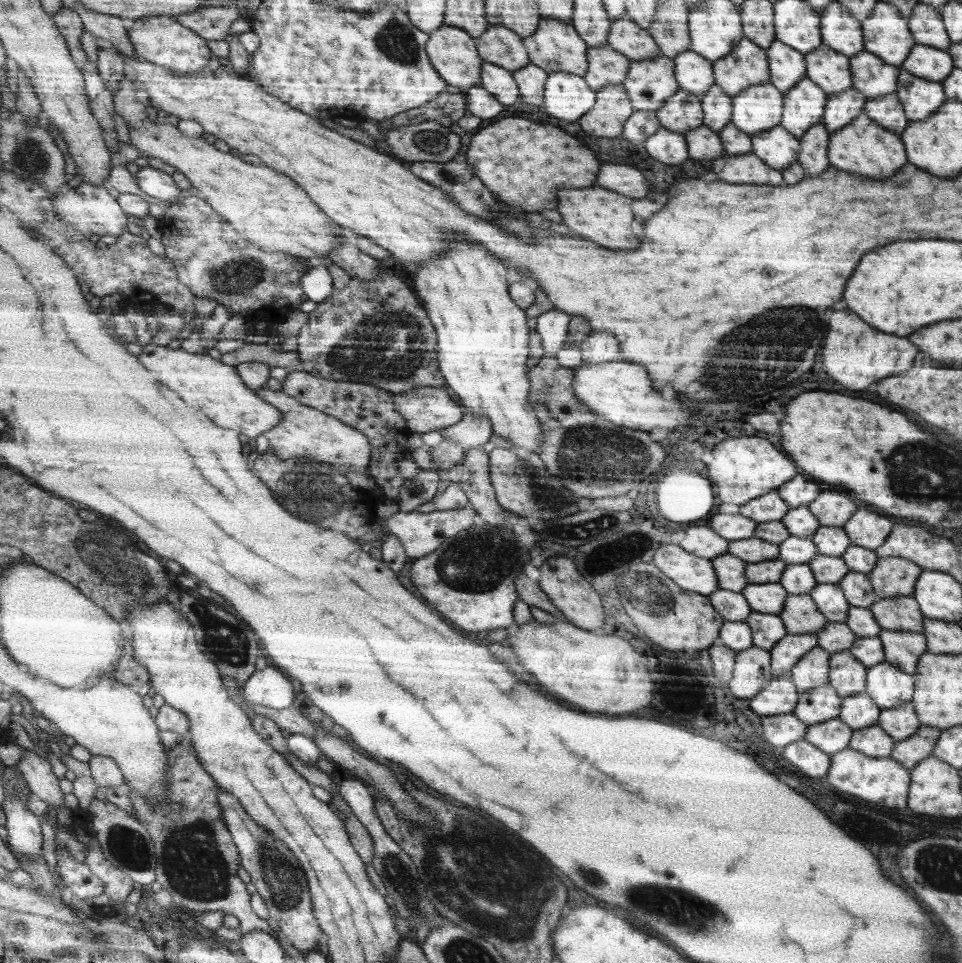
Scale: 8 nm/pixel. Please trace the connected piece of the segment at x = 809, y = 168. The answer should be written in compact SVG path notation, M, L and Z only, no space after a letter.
M820 123L808 130L801 141L801 152L797 163L805 167L808 174L822 174L830 168L828 164L828 142L830 133L824 124Z

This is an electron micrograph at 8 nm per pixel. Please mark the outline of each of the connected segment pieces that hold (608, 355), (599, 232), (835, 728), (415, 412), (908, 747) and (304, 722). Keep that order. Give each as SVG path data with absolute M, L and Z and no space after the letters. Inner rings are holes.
M594 331L584 341L578 344L582 350L584 363L598 364L610 361L618 361L618 348L616 338L606 332Z
M592 186L592 188L578 188L578 190L562 190L558 194L558 212L570 230L576 234L598 242L600 246L610 246L612 250L634 250L638 246L636 234L630 230L632 224L632 210L630 198L614 194L610 190Z
M839 717L809 725L805 739L831 756L849 748L853 738L853 727L849 727Z
M434 386L395 394L394 403L406 420L409 430L418 434L448 428L456 424L465 412L447 388Z
M922 724L913 736L895 743L891 751L892 759L912 770L916 764L926 760L928 756L932 756L941 731L935 726Z
M256 705L256 714L260 714L272 720L282 731L291 734L304 734L314 740L314 724L303 717L301 712L294 707L286 709L271 709L264 705Z

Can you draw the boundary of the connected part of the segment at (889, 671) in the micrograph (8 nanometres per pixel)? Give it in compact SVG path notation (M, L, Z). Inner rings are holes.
M886 661L868 668L867 693L881 709L913 702L914 676Z

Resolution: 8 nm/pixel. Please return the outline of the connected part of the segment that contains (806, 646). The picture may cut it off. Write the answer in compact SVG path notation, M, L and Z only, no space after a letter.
M816 633L787 634L774 645L772 650L769 650L772 676L779 677L788 674L790 669L796 665L796 661L800 660L804 653L808 653L816 645L818 645Z

